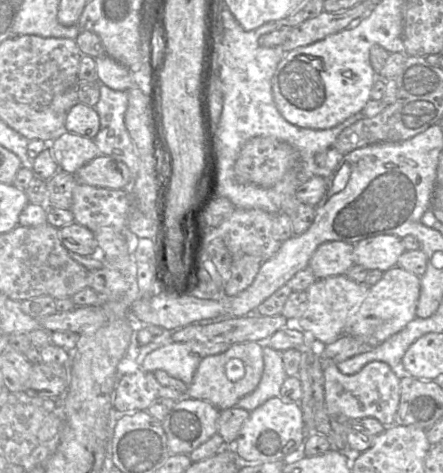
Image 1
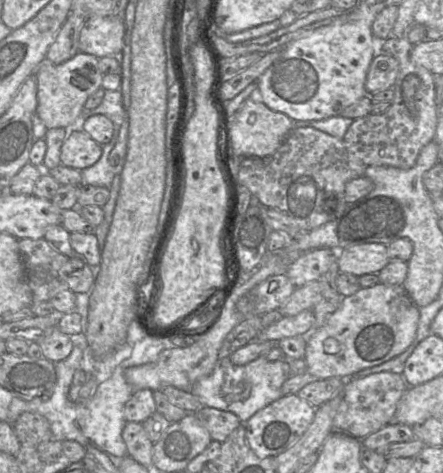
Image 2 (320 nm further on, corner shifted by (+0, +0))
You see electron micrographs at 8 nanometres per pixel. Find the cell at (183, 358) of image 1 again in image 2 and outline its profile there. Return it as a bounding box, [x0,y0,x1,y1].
[190,356,290,424]

